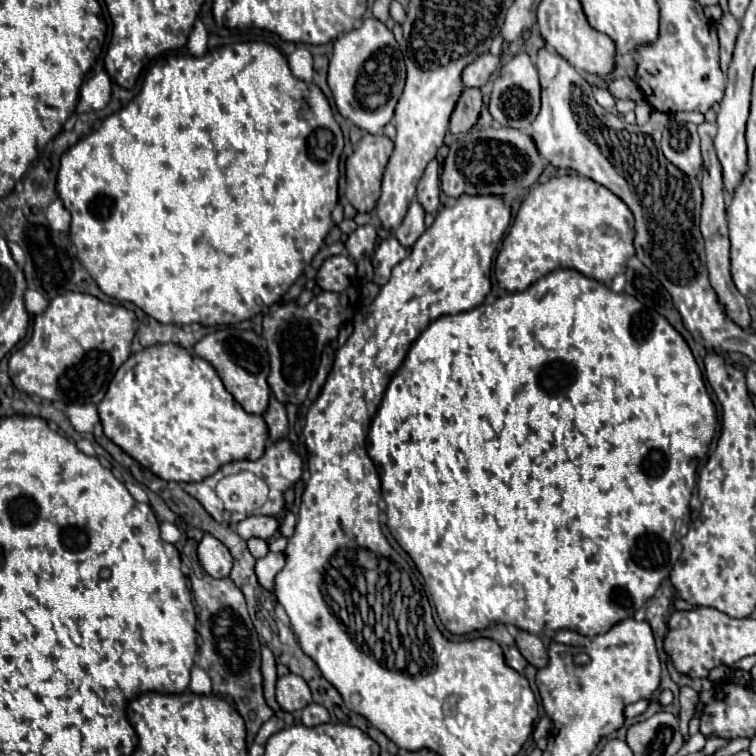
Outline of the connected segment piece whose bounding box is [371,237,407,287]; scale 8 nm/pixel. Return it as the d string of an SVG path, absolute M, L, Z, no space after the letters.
M395 237L385 239L385 241L377 247L377 251L375 251L373 259L371 259L373 269L375 269L373 283L377 283L379 287L383 287L383 285L389 281L393 267L395 267L399 261L403 261L403 257L407 257L407 251L399 245L399 241L395 241Z

